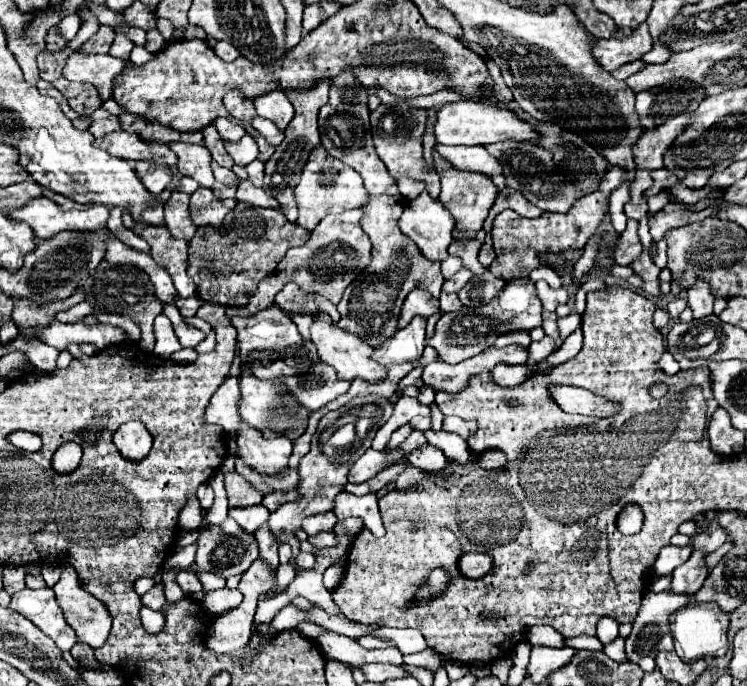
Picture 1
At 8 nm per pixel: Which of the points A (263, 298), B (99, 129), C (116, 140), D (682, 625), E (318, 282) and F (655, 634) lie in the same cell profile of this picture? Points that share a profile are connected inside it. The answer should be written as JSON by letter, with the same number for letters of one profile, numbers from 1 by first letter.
{"A":1,"B":2,"C":3,"D":4,"E":1,"F":5}

